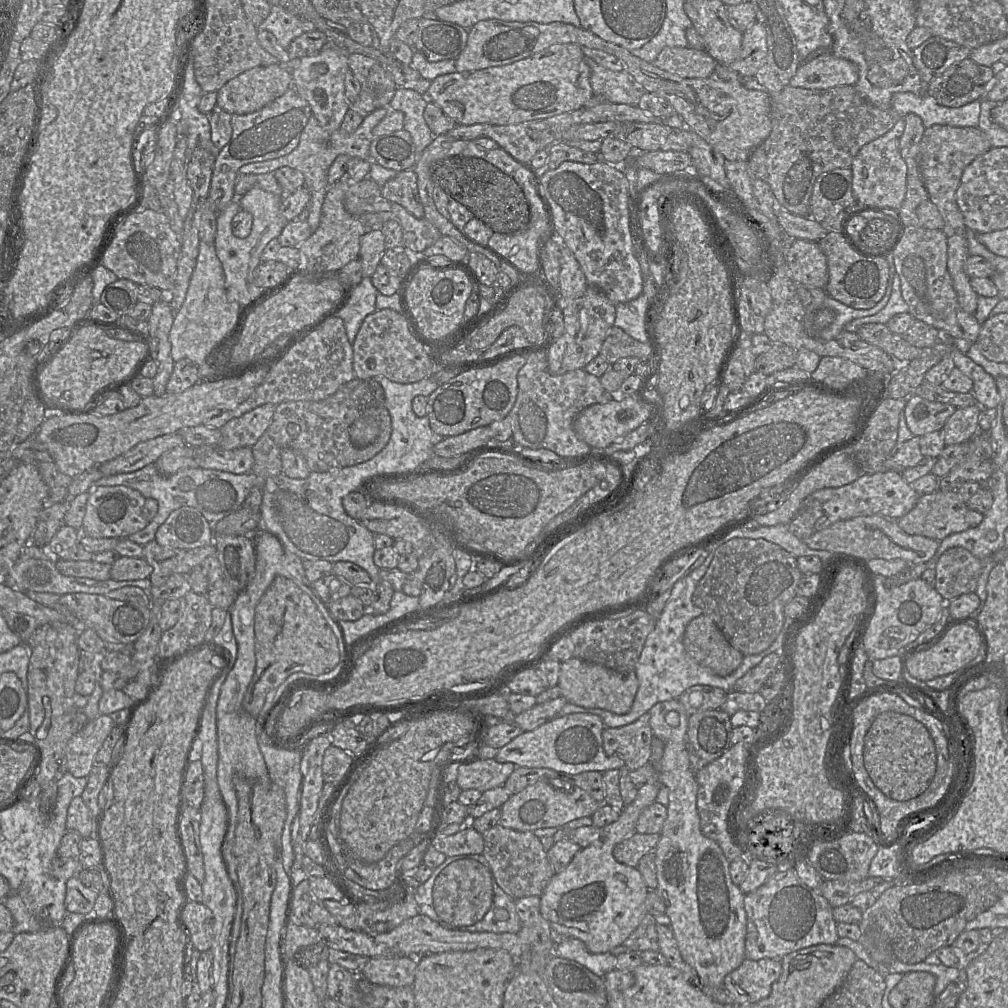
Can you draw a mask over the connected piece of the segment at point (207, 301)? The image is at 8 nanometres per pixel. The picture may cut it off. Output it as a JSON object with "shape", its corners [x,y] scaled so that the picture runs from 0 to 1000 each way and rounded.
{"shape":[[[198,238],[194,264],[184,298],[174,313],[168,331],[170,353],[173,359],[185,355],[196,364],[199,361],[204,361],[204,352],[210,343],[231,324],[237,306],[238,302],[235,299],[226,298],[223,272],[212,242]]]}

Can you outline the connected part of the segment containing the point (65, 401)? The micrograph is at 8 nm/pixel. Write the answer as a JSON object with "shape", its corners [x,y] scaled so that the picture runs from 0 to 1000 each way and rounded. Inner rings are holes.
{"shape":[[[83,323],[40,370],[43,395],[48,400],[83,406],[101,386],[124,377],[143,350],[143,341],[124,328]]]}

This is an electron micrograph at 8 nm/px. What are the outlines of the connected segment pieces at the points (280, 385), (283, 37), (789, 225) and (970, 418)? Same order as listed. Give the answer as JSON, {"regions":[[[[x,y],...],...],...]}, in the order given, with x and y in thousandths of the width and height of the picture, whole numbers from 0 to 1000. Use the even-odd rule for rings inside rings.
{"regions":[[[[333,313],[291,343],[267,368],[262,379],[233,406],[225,407],[205,417],[201,422],[219,426],[228,417],[265,400],[276,402],[283,398],[318,398],[331,391],[336,384],[352,376],[350,344],[346,339],[340,317]]],[[[269,6],[268,14],[256,27],[256,30],[265,30],[275,39],[277,45],[285,50],[288,43],[301,33],[299,29],[300,20],[285,12],[278,6]]],[[[769,198],[767,208],[782,237],[812,240],[821,231],[821,228],[806,217],[804,213],[799,215],[789,213],[779,207],[772,198]]],[[[966,402],[949,405],[934,426],[938,442],[963,437],[971,429],[971,415],[974,405]]]]}

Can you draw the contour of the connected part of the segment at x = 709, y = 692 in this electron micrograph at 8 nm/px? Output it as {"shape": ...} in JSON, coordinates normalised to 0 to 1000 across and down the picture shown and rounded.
{"shape":[[[688,680],[678,687],[673,693],[685,710],[699,704],[713,703],[718,697],[720,689],[721,688],[715,683]]]}

